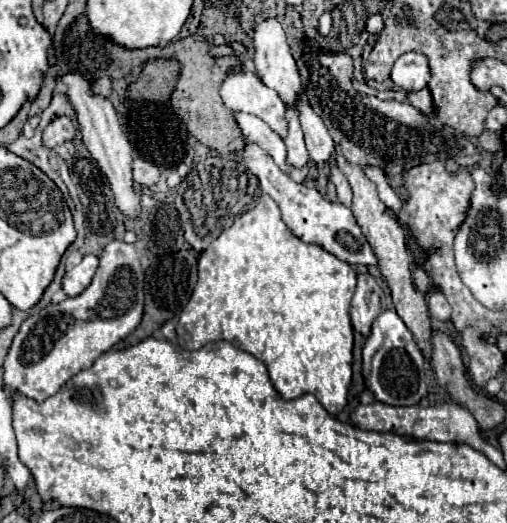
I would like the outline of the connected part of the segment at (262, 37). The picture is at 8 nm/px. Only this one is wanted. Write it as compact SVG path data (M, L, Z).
M276 18L264 20L254 32L254 66L256 66L256 74L262 78L262 82L268 88L276 90L286 104L292 104L296 100L296 96L302 92L300 74L298 74L296 62L292 58L292 52L290 52L288 40L286 40L286 32Z

